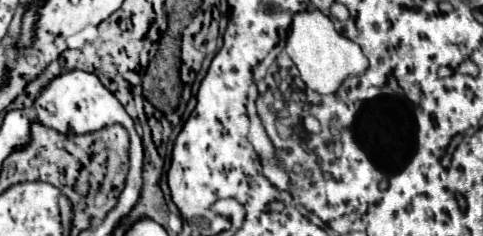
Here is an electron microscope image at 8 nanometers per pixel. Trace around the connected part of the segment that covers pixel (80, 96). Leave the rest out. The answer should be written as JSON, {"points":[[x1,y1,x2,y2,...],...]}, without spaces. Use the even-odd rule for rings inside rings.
{"points":[[68,71,58,77,54,77,35,100,34,108,38,120,46,127,52,128,63,135,69,133,90,133,96,129,102,129,104,125,132,121,132,117,124,111,120,101,100,83,100,79,94,73,88,71],[46,107,54,107,54,113,48,112]]}

